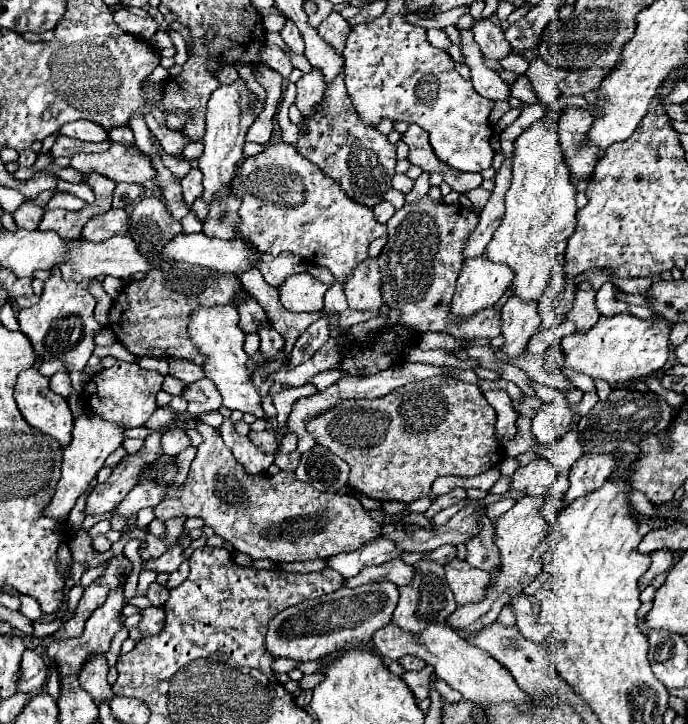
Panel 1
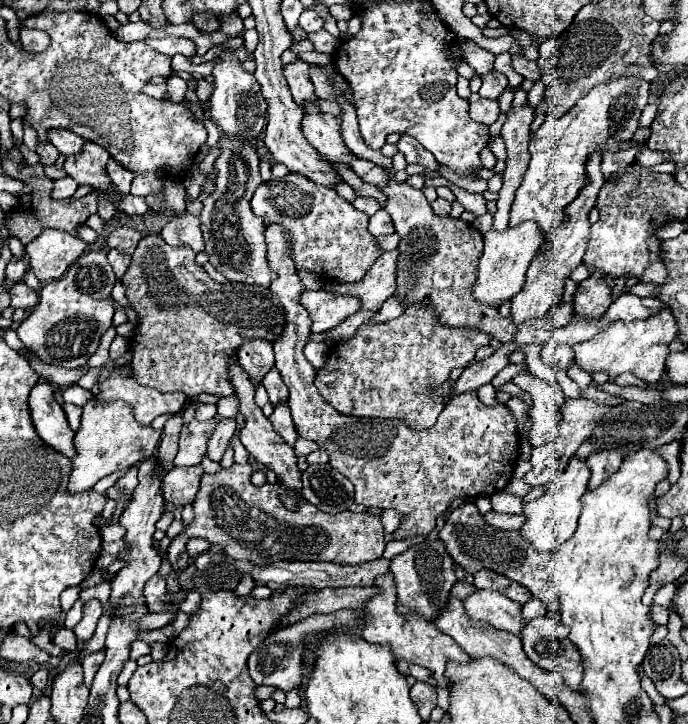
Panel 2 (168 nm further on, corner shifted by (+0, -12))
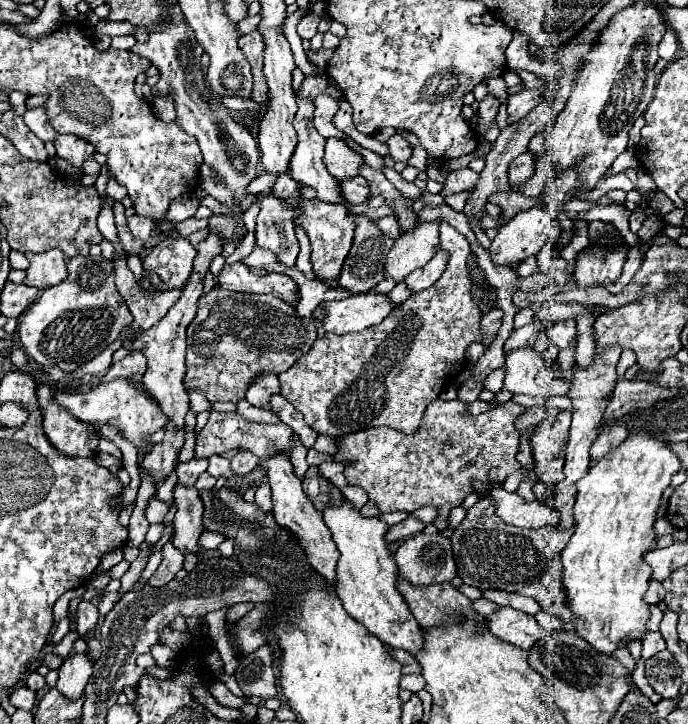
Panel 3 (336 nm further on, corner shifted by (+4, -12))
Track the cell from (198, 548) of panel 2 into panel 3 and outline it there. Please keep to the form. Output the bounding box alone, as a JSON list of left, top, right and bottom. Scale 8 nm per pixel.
[200,532,224,550]

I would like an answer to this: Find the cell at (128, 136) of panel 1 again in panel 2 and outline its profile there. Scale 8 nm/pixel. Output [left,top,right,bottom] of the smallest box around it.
[106,158,134,196]

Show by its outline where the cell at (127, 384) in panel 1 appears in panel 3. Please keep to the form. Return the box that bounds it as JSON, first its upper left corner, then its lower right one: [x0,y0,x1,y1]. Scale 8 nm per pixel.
[100,350,146,390]

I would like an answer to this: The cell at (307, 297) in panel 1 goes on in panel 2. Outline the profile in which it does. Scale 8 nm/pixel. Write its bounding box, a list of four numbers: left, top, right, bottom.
[302,290,362,332]

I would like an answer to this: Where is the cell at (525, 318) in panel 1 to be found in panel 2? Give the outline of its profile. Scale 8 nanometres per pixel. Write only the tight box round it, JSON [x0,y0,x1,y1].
[512,154,604,324]

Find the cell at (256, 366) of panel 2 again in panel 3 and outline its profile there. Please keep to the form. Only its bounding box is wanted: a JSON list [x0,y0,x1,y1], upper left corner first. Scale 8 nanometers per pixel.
[246,372,280,408]

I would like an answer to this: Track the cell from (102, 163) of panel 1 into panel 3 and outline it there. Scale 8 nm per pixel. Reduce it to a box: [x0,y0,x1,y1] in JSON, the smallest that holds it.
[54,134,94,170]

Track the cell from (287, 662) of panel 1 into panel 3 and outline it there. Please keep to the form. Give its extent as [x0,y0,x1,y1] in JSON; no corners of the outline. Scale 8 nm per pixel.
[208,682,250,708]

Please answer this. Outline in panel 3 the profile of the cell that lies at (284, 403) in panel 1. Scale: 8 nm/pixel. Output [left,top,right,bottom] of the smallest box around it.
[256,484,272,510]

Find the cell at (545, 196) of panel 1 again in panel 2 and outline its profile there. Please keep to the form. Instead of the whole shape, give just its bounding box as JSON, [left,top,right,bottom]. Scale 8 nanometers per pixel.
[510,76,650,236]

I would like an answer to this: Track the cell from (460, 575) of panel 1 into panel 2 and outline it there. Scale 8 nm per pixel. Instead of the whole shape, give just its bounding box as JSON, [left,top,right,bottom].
[464,592,526,636]

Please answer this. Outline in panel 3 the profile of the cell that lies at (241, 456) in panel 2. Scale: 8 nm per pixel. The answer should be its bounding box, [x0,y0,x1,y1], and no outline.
[232,452,258,474]

